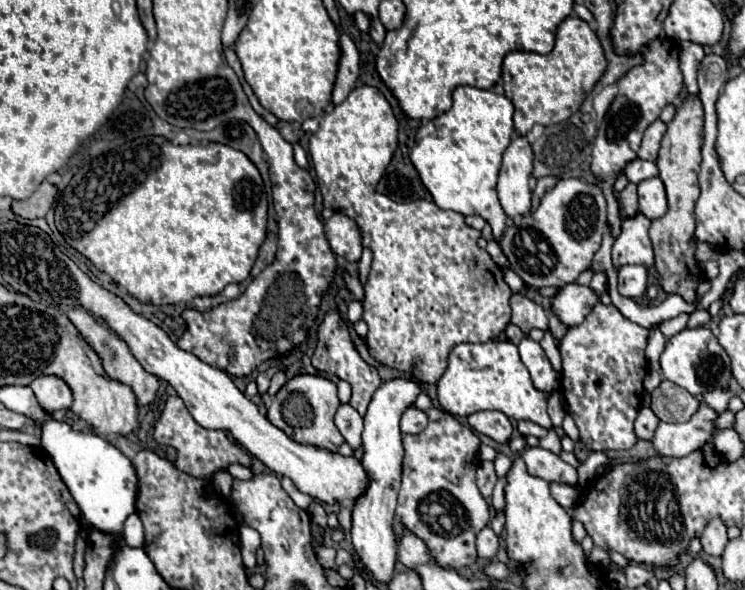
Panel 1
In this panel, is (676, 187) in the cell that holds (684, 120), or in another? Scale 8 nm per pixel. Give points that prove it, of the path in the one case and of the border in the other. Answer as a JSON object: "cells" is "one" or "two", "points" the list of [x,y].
{"cells":"one","points":[[687,164]]}

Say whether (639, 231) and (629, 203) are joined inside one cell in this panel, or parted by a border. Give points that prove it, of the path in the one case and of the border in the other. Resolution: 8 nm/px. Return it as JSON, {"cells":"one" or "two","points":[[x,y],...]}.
{"cells":"two","points":[[623,218],[632,218],[633,216],[636,216],[639,213]]}

